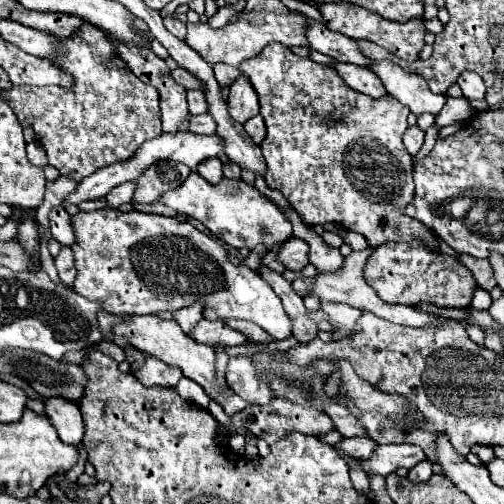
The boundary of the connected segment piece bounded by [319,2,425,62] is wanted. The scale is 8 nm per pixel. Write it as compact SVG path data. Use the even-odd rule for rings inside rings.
M339 2L339 4L321 4L319 6L319 12L325 20L325 24L345 36L351 36L351 38L363 38L363 40L371 40L383 48L387 48L389 52L393 52L395 56L403 58L403 60L417 60L419 58L419 52L423 48L423 34L425 34L425 26L423 26L423 20L417 18L417 20L409 20L405 24L399 24L399 22L391 22L391 20L385 20L381 18L379 14L371 12L371 10L365 10L361 6L355 6L355 4L345 4L345 2Z

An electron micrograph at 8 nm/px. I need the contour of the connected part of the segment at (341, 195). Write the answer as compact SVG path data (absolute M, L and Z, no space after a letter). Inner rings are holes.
M267 44L257 56L249 58L249 60L243 60L241 66L239 66L241 72L245 72L245 76L249 78L251 86L255 88L257 96L259 96L259 104L261 104L261 116L265 120L265 126L267 126L267 136L265 140L261 142L261 152L263 152L263 158L265 158L265 164L267 164L267 172L265 172L265 182L269 188L275 188L279 190L287 200L289 204L293 206L293 210L301 216L301 220L305 224L327 224L327 222L335 222L339 226L343 226L345 230L353 230L353 232L359 232L367 238L369 246L377 246L377 244L385 244L385 242L411 242L411 240L421 240L425 246L437 250L437 242L433 240L433 232L429 228L425 228L421 222L405 216L405 206L409 204L409 200L413 198L413 162L411 162L411 156L407 156L407 150L403 146L403 134L405 134L405 128L407 128L407 114L409 114L409 108L403 106L397 98L385 94L381 100L373 100L369 96L361 96L359 92L353 92L353 88L349 88L345 84L345 80L341 80L341 76L335 72L335 68L331 66L321 66L309 58L299 58L295 56L287 46L283 44Z

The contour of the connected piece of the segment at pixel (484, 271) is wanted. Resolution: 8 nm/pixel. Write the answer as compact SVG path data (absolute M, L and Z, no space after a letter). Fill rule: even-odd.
M459 254L459 260L461 260L463 266L467 266L473 272L477 284L483 290L491 292L497 286L495 276L493 276L493 270L491 270L491 264L487 260L479 260L479 258L473 258L473 256L467 256L467 254Z

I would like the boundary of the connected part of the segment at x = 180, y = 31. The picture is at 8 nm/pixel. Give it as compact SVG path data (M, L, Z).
M175 14L165 16L163 22L165 22L165 28L167 28L171 34L175 34L179 40L185 40L185 24L183 24L179 18L175 18Z

